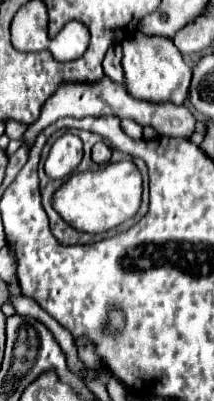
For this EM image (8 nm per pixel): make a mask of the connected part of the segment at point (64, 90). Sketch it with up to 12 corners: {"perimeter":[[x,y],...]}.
{"perimeter":[[107,76],[69,80],[49,96],[17,146],[63,116],[117,116],[159,136],[191,138],[185,106],[133,98]]}

